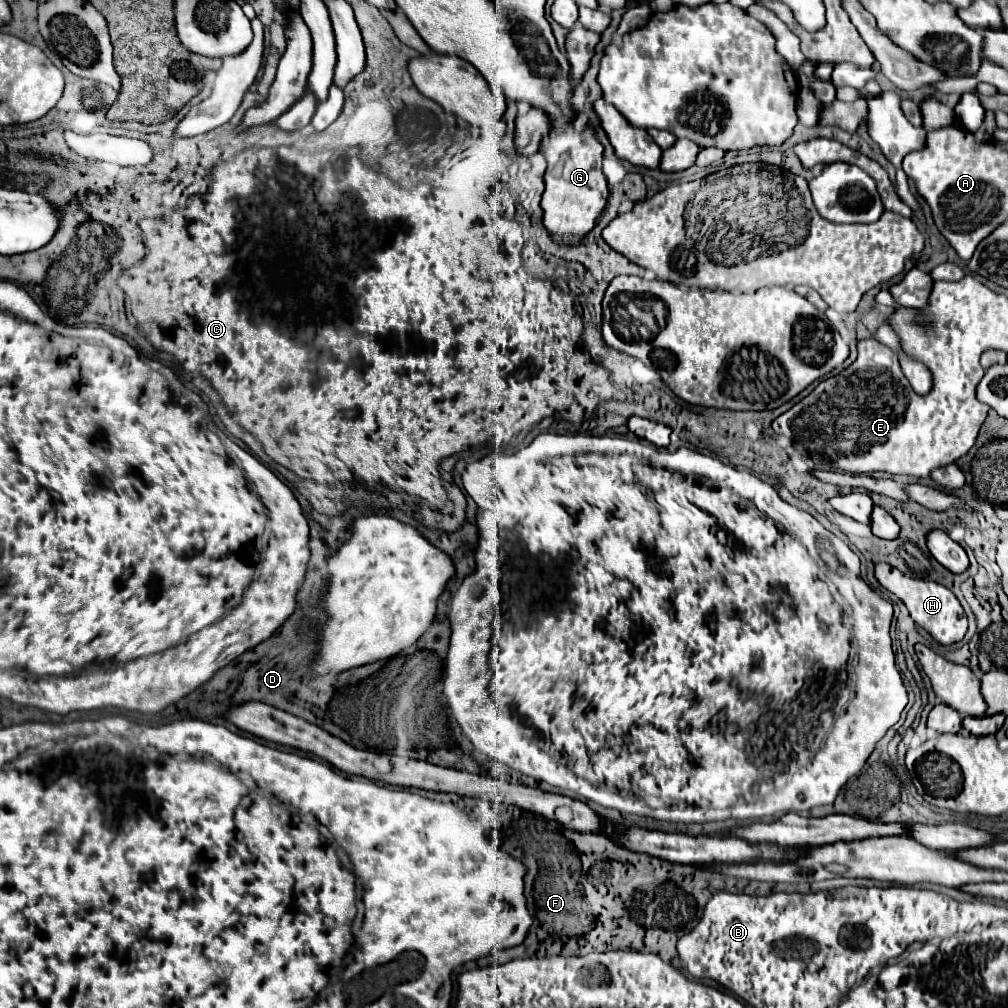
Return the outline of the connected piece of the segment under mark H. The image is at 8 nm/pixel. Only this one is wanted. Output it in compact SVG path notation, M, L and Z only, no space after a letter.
M876 563L874 575L882 587L886 587L890 593L894 593L908 607L910 617L922 629L926 629L940 645L952 645L956 641L962 641L962 637L966 635L966 629L968 629L968 619L964 615L960 601L956 599L956 595L950 589L946 589L944 585L934 583L934 581L922 581L918 577L908 577L908 575L900 573L898 569L890 567L888 563Z

